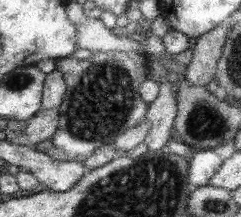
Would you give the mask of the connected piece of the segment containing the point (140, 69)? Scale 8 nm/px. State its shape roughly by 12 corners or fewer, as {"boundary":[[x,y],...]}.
{"boundary":[[145,54],[55,60],[58,126],[32,148],[82,163],[145,122]]}

